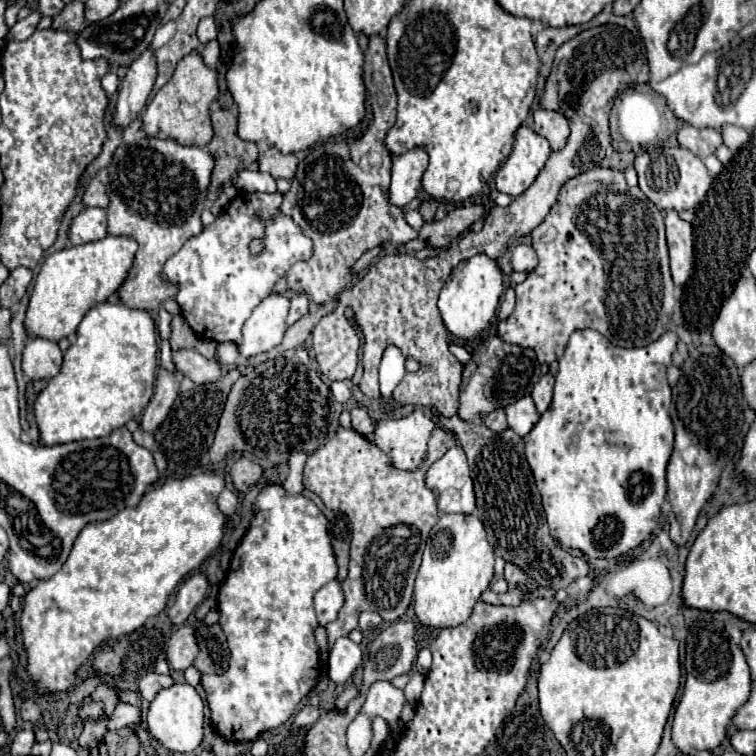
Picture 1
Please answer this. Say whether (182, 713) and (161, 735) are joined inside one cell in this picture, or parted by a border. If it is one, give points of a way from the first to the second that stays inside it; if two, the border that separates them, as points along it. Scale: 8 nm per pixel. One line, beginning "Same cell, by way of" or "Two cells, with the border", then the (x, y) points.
Same cell, by way of (182, 721)

